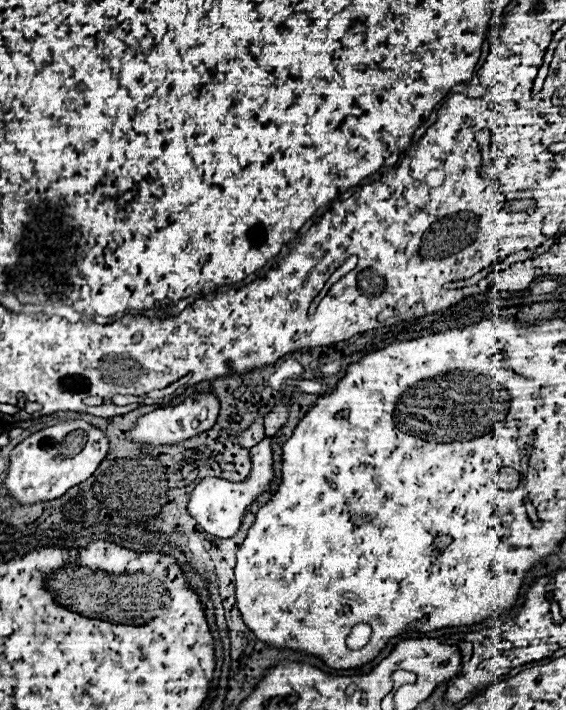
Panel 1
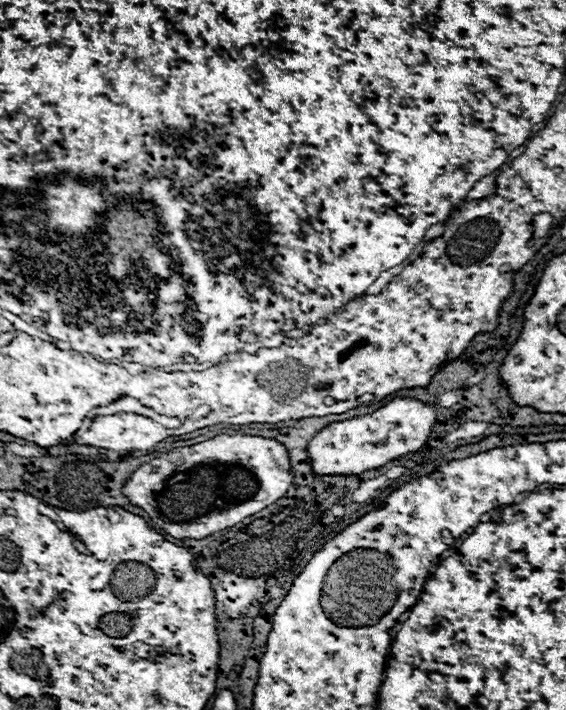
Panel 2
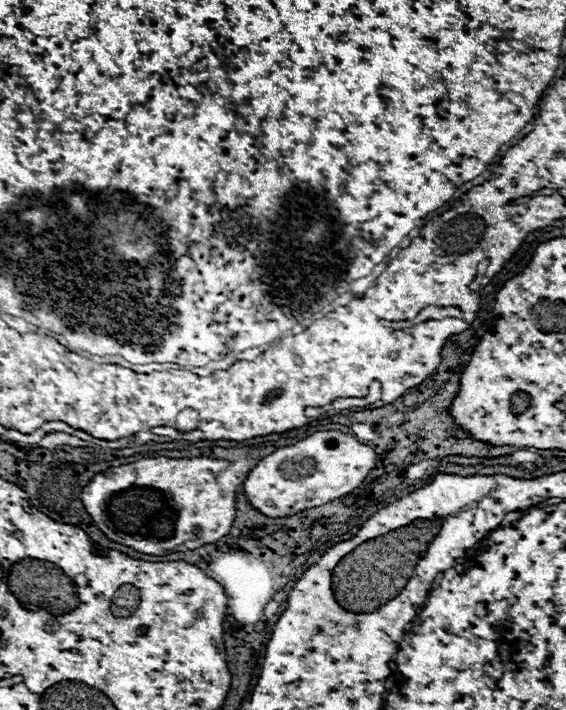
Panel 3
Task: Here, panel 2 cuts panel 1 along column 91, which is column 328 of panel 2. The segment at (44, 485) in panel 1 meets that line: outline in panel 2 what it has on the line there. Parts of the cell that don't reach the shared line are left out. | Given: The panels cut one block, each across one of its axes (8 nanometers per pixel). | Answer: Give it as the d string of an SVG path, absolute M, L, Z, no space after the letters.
M396 398L368 416L332 422L308 442L306 454L312 462L312 472L316 476L358 476L366 470L376 470L386 462L424 446L434 420L436 412L432 406L424 406L412 398Z

